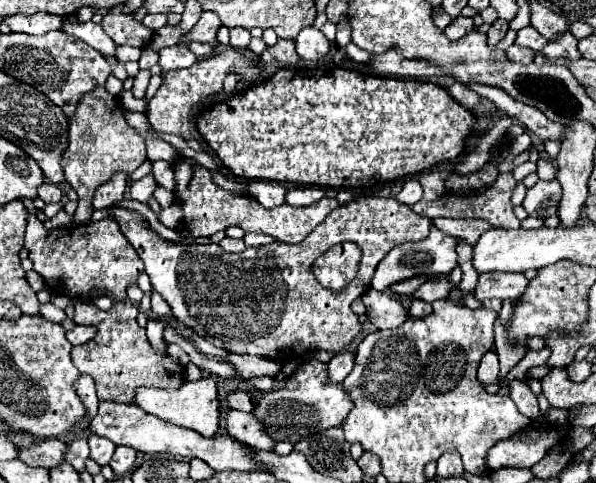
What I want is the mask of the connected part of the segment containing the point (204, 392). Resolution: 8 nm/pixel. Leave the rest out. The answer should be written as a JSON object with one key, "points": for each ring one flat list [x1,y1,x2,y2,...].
{"points":[[205,377,199,381,187,381,183,383,179,389,139,389,137,397,135,397,135,405,139,405,145,413,151,413,167,423,173,425,181,425,187,429,197,431,203,437,213,437,219,431,219,395,217,395,217,379,213,377]]}

